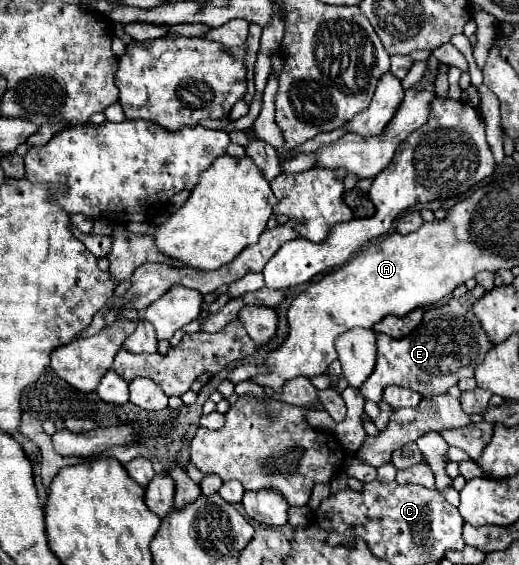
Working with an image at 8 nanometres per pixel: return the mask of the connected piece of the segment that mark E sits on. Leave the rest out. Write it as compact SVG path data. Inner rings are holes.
M475 287L467 291L461 299L451 297L445 305L427 309L423 321L405 337L393 339L389 335L377 335L377 365L371 377L361 385L361 393L365 399L375 403L381 401L381 393L387 385L409 387L419 391L419 395L441 395L447 393L449 387L457 385L463 377L473 377L475 367L489 353L493 343L483 331L479 319L473 313L473 303L485 295L483 287ZM409 381L409 383L397 383Z

